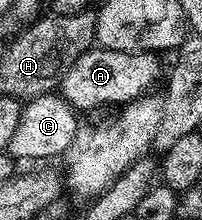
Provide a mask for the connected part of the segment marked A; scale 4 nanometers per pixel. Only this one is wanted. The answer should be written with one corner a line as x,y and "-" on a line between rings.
92,46
77,58
75,64
63,76
61,95
76,110
99,108
102,104
115,104
114,106
130,104
150,89
147,87
154,82
155,75
159,72
159,64
155,61
158,59
152,53
136,51
135,56
131,55
130,51
118,52

